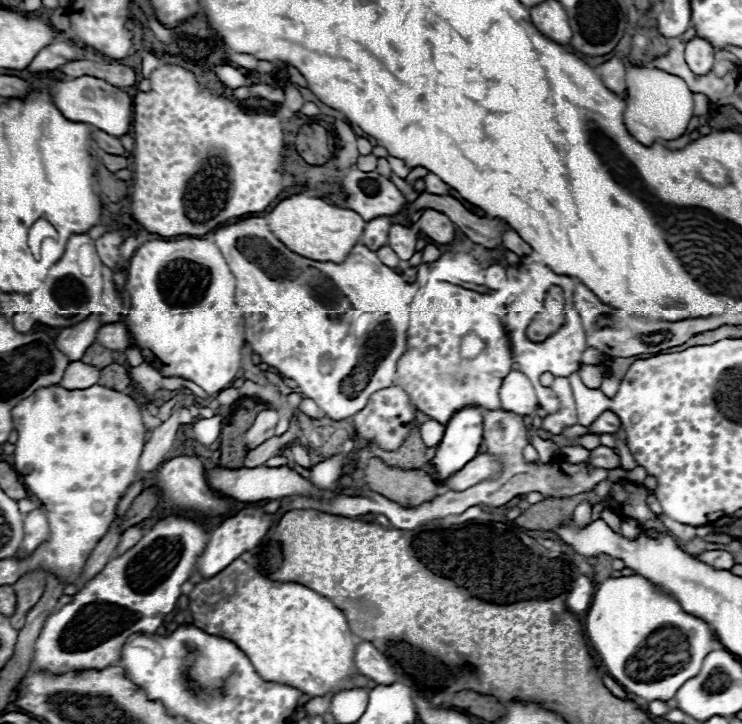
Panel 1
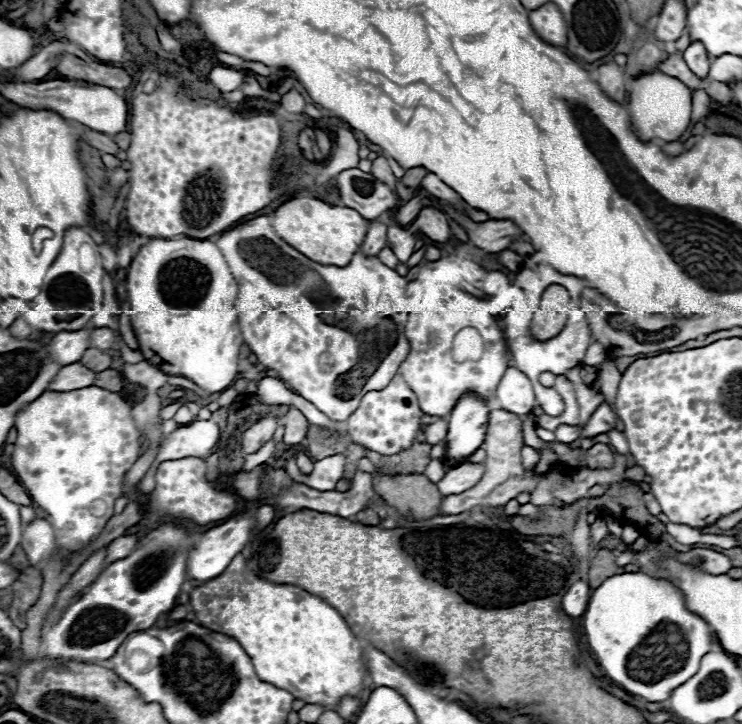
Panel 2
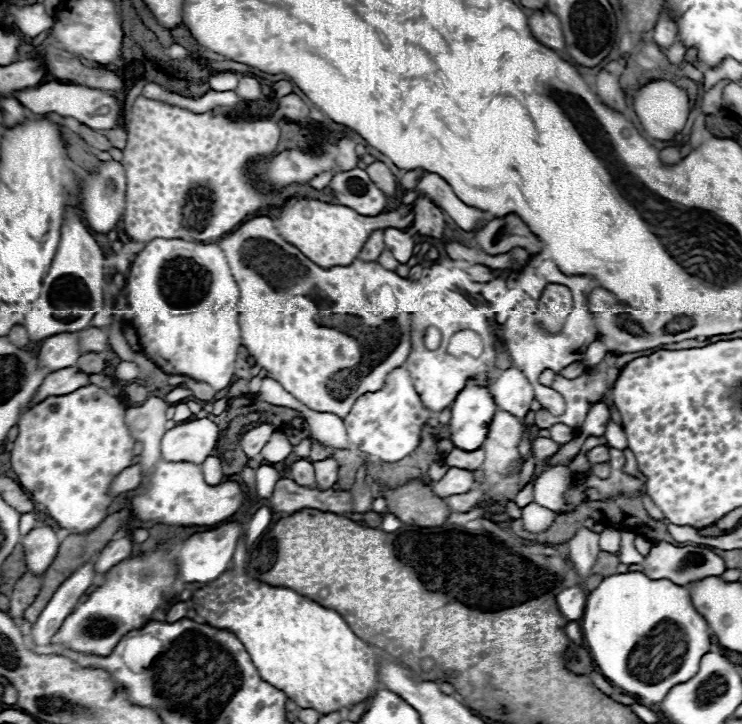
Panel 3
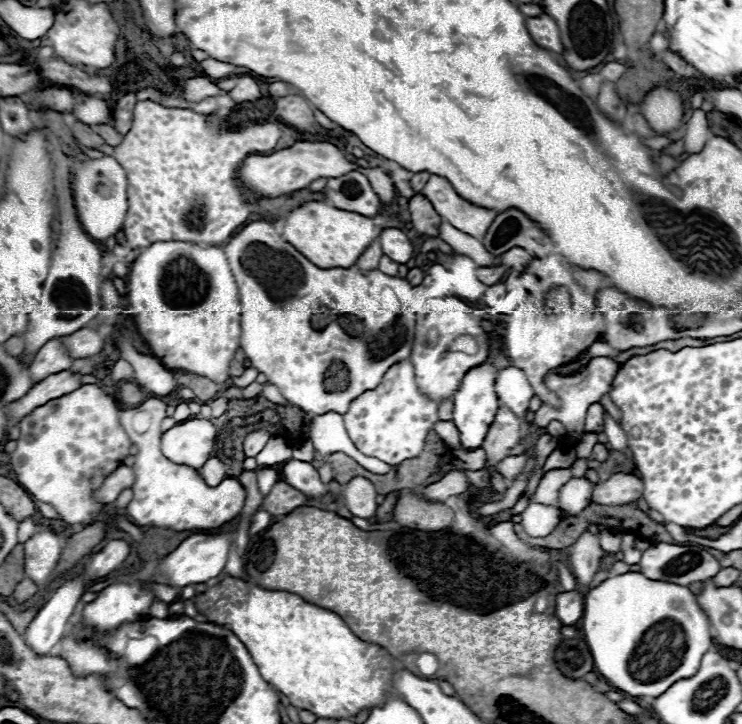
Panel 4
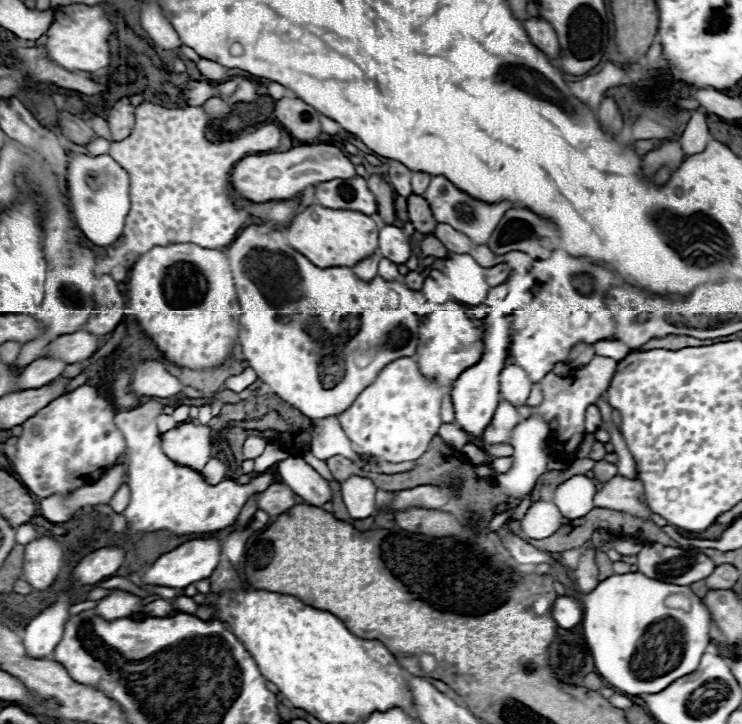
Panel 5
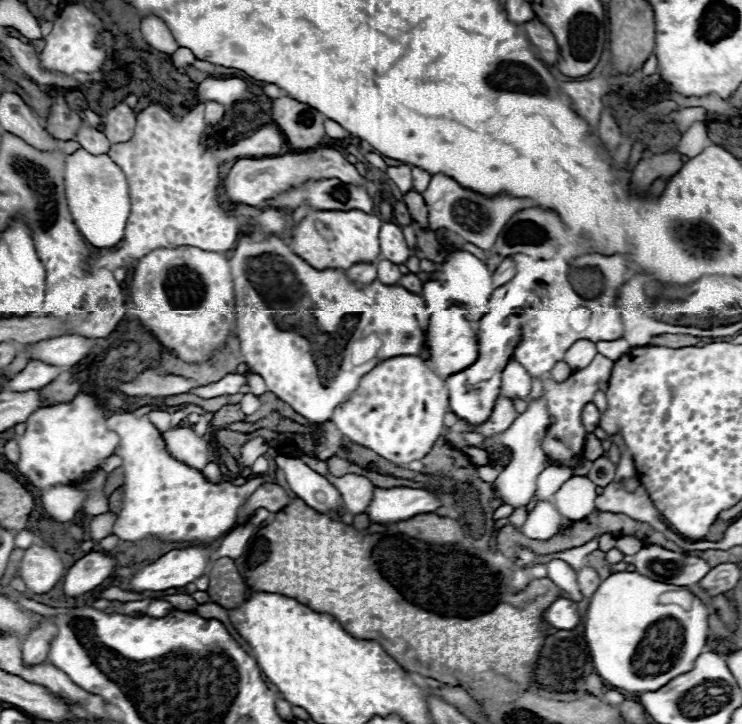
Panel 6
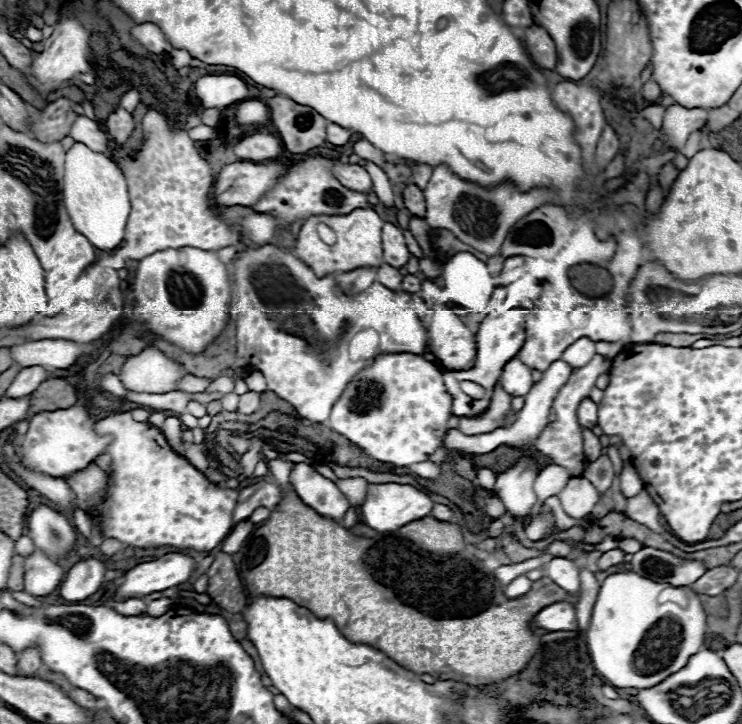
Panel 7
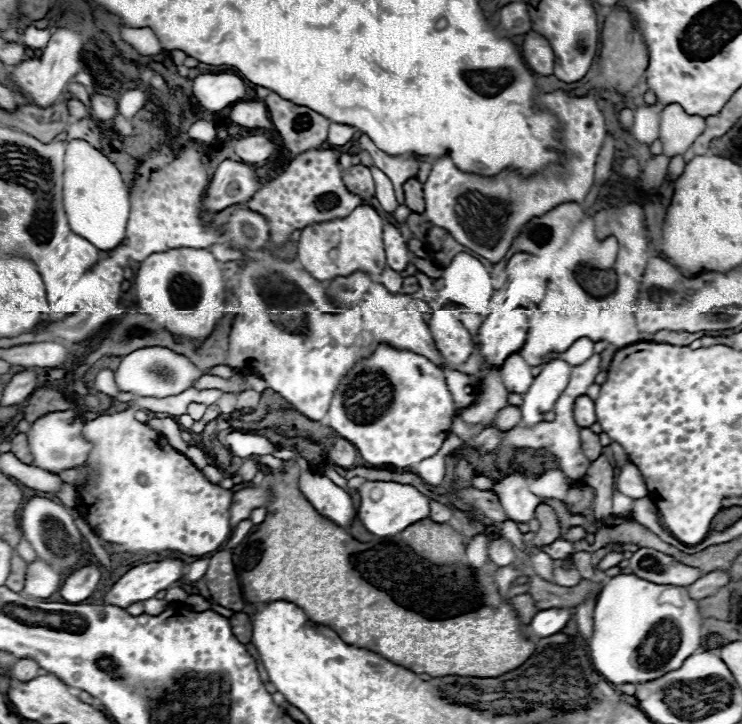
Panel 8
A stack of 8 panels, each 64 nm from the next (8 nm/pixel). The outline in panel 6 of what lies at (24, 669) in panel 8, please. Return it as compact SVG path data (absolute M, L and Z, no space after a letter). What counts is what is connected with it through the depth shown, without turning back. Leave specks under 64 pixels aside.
M42 622L30 632L30 636L22 644L22 660L26 666L46 662L48 646L54 634L56 634L56 626L52 622Z

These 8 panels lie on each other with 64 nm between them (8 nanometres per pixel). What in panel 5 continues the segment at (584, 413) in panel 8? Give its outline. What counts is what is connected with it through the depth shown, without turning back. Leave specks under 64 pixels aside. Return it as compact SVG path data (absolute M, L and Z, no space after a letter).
M594 404L588 406L588 410L586 410L586 430L588 430L588 432L596 432L596 430L600 428L600 424L602 424L600 410L598 410Z

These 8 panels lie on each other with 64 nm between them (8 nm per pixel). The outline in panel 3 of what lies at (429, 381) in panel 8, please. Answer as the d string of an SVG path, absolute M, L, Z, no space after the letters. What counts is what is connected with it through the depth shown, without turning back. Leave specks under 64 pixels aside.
M400 366L388 374L384 388L380 388L378 392L362 394L354 402L350 414L344 418L344 424L350 442L362 454L374 456L382 462L398 462L420 446L422 428L428 424L430 418L434 418L434 412L420 402L406 366Z

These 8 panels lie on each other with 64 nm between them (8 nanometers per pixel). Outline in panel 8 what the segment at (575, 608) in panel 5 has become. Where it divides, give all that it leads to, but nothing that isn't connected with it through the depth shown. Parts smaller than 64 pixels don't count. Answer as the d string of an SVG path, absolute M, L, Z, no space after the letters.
M550 608L550 610L540 610L530 624L524 626L524 634L532 640L538 638L548 638L552 634L558 634L566 622L572 618L568 608Z

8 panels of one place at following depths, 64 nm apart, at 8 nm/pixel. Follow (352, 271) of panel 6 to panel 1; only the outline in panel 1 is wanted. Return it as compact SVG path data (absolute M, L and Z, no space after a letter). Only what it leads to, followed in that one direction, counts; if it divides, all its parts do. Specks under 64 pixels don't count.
M378 216L378 218L370 220L364 228L362 244L368 246L368 250L376 252L380 246L384 246L388 242L388 230L390 230L390 220L386 216Z

